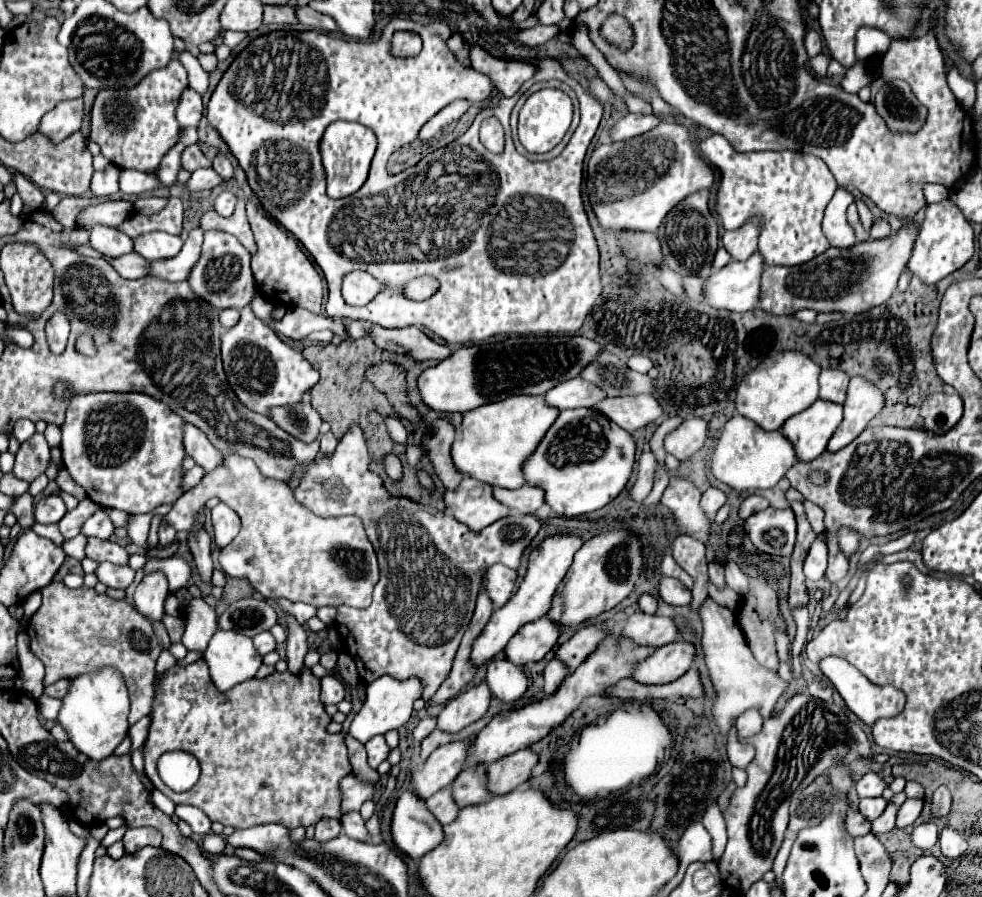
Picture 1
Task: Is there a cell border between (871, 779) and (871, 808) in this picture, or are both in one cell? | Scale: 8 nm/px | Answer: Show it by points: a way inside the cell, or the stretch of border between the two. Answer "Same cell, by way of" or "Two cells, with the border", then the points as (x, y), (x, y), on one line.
Two cells, with the border (860, 798), (882, 797)

